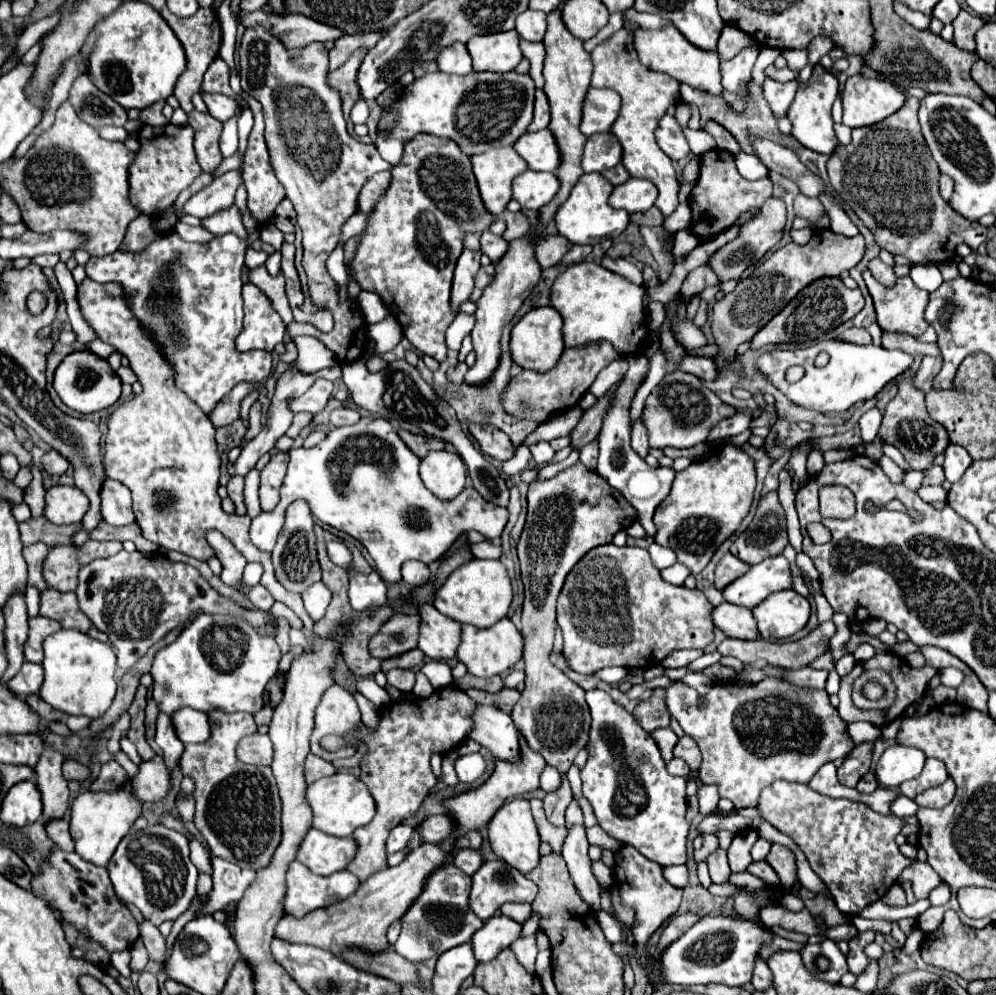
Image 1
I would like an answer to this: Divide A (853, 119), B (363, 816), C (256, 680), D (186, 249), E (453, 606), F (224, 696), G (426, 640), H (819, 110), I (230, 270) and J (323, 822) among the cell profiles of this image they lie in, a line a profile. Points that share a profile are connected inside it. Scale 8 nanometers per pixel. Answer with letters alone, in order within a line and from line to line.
A
B J
C F
D I
E
G
H

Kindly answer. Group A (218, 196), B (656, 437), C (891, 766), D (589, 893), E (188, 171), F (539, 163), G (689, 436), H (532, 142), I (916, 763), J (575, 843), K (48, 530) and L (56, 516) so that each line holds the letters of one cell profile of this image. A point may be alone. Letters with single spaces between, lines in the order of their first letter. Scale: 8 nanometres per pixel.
A
B G
C I
D J
E
F H
K
L

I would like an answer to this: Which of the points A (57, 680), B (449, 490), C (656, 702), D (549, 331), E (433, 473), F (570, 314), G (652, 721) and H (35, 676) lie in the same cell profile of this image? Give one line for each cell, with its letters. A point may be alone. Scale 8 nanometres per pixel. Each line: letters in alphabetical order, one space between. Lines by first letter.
A
B E
C G
D
F
H

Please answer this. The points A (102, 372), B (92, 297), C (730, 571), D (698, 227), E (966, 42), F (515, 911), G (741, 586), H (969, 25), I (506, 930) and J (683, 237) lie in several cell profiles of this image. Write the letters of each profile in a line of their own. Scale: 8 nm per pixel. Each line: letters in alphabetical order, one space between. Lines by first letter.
A
B
C
D
E H
F
G
I
J

